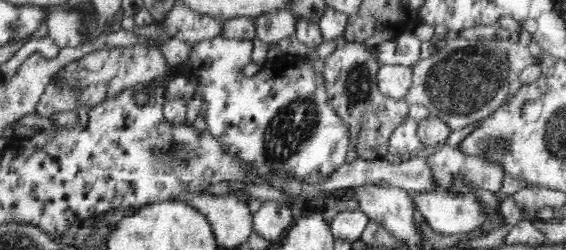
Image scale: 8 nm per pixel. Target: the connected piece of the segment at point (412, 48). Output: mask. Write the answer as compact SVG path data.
M413 32L399 35L395 41L387 41L379 45L377 61L379 65L414 66L423 59L422 45L421 40Z

